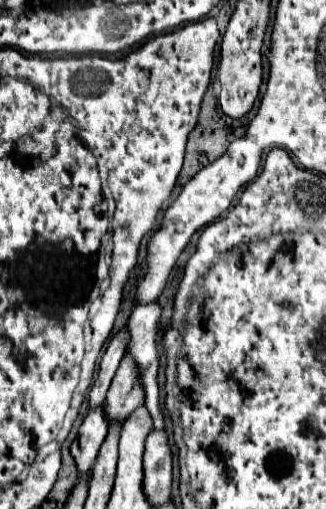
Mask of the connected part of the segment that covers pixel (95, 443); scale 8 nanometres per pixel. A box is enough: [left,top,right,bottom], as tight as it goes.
[70,408,108,476]

